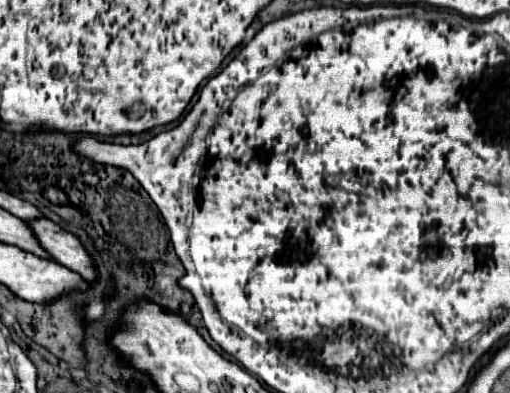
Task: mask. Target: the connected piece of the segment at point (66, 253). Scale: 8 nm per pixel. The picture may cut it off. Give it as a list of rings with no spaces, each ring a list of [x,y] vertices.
[[[42,217],[26,221],[26,223],[32,229],[34,237],[38,239],[40,247],[50,257],[54,257],[54,261],[58,261],[60,265],[76,271],[86,281],[92,281],[96,277],[92,259],[88,257],[84,247],[80,245],[80,241],[72,233],[64,231],[62,227],[58,227],[50,219],[42,219]]]

